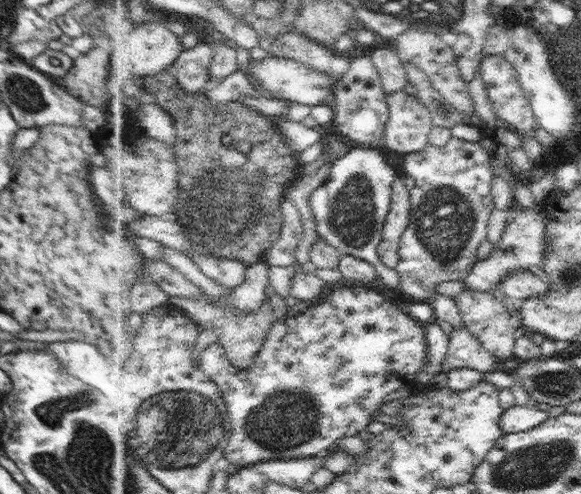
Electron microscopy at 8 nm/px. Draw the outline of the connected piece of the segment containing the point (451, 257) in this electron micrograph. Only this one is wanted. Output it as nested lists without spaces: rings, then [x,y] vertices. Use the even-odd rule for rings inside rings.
[[[453,138],[446,147],[429,146],[424,151],[406,155],[404,170],[416,180],[416,186],[411,190],[411,224],[403,236],[401,260],[397,269],[401,276],[400,291],[403,294],[432,303],[437,299],[437,290],[443,282],[465,281],[473,273],[480,262],[479,248],[489,238],[489,218],[496,208],[493,195],[493,184],[497,176],[493,169],[495,157],[496,154],[489,149],[461,138]]]

